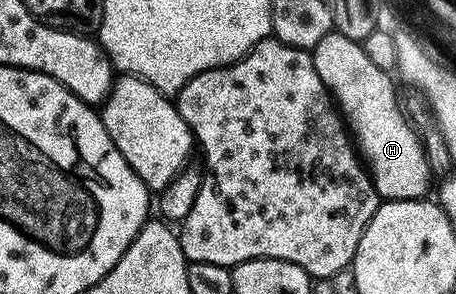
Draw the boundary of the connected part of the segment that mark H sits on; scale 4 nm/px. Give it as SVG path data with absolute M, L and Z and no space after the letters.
M337 33L324 37L312 52L316 73L320 73L356 140L379 200L392 203L425 200L430 191L430 163L426 160L426 151L398 104L393 81L366 49L363 44Z

